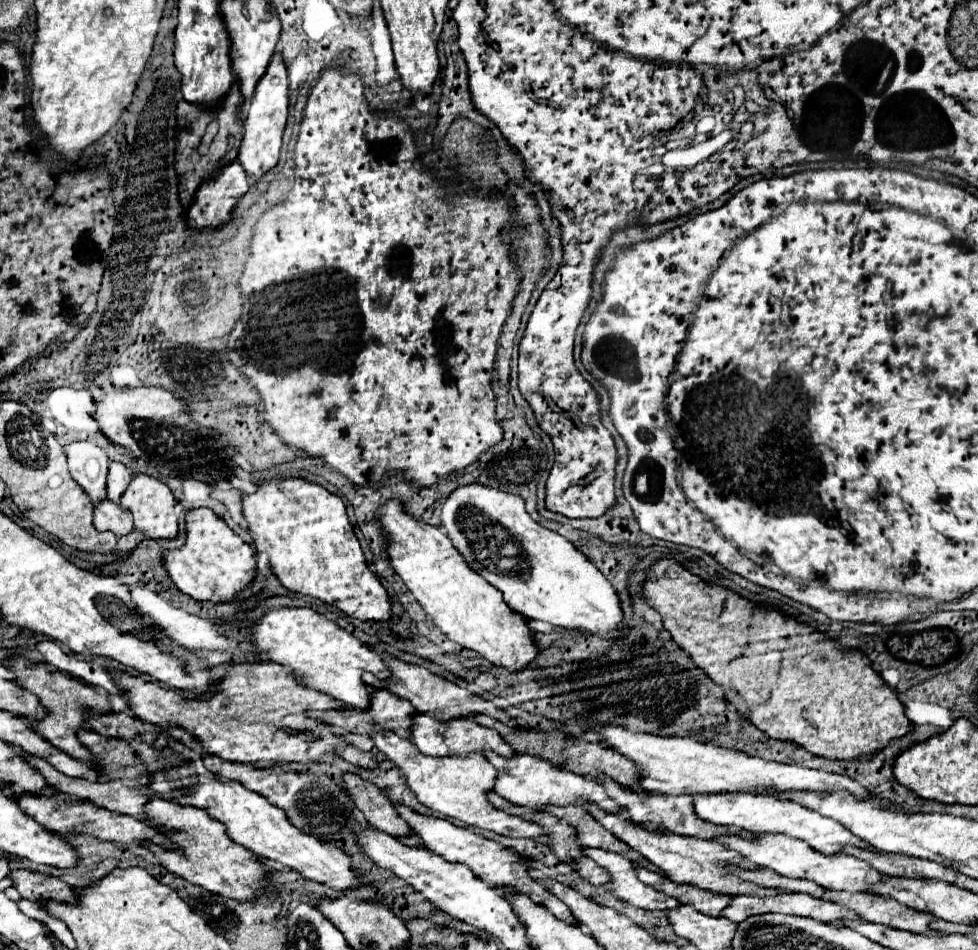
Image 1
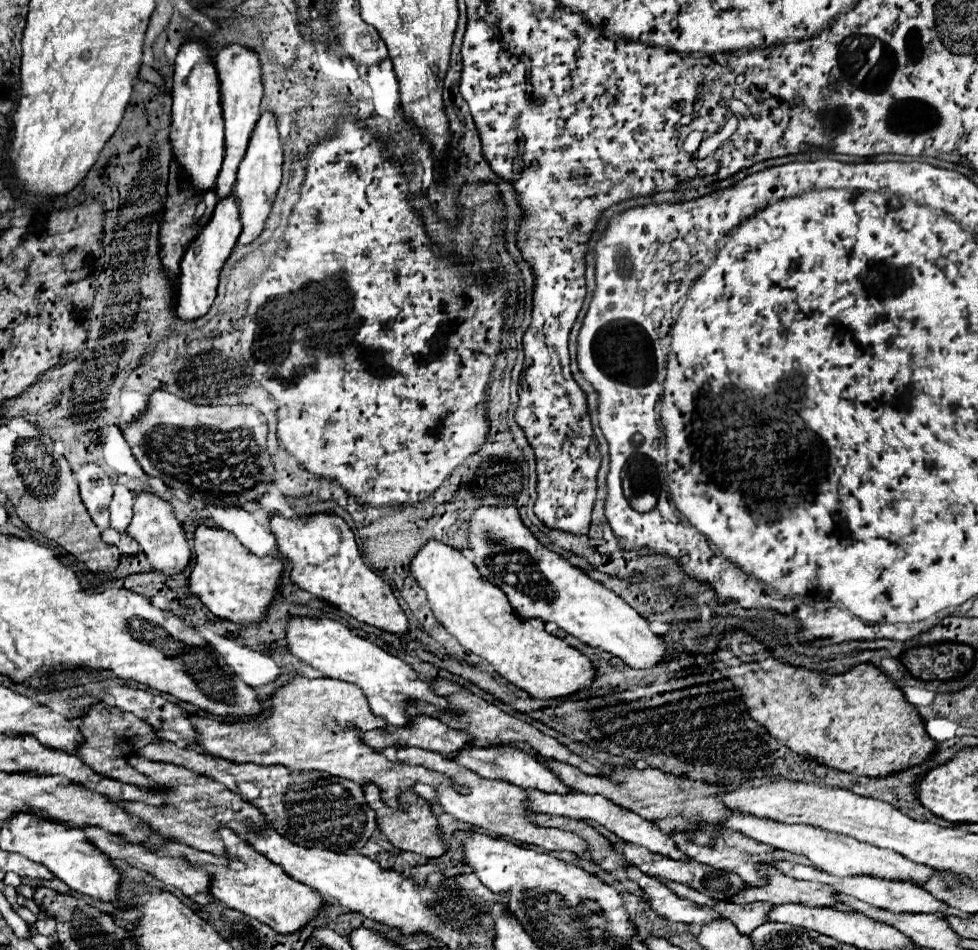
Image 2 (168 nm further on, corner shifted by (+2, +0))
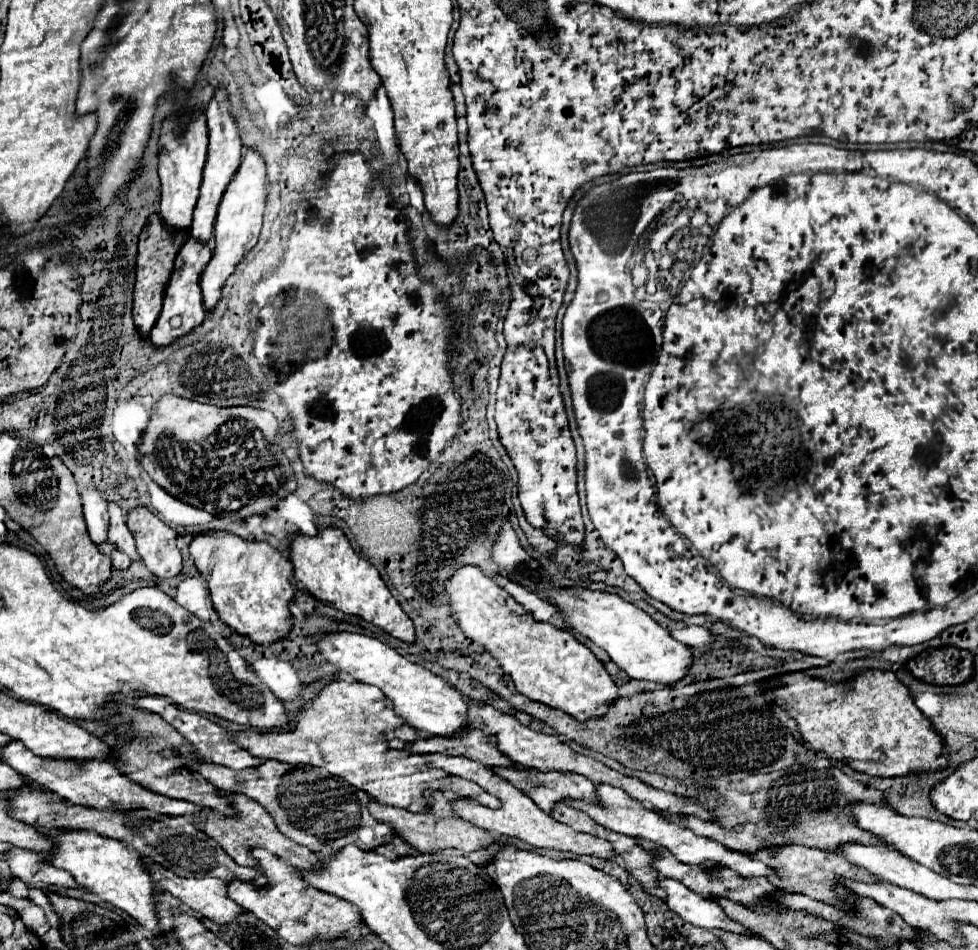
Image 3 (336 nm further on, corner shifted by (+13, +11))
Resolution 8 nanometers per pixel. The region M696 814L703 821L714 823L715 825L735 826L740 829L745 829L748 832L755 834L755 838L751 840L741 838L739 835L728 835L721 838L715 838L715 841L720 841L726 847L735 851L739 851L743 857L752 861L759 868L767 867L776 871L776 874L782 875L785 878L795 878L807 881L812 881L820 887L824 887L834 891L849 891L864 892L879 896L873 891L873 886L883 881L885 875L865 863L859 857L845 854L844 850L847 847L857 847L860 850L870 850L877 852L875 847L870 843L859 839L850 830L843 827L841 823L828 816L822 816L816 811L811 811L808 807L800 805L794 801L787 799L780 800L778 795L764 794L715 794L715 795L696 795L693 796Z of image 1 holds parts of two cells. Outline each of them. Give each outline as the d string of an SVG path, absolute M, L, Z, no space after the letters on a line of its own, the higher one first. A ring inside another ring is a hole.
M715 794L696 795L693 799L696 814L708 823L740 827L753 834L782 834L788 838L801 839L801 842L806 842L813 851L822 855L843 854L847 847L877 852L870 843L859 839L838 821L794 801L780 800L778 795Z
M755 834L751 840L741 838L739 835L728 835L715 838L726 847L739 851L743 857L752 861L759 868L767 867L776 871L776 874L785 878L795 878L812 881L820 887L834 891L864 892L879 896L873 891L873 886L883 881L885 875L865 863L859 857L850 854L822 855L813 851L806 842L801 839L788 838L782 834Z

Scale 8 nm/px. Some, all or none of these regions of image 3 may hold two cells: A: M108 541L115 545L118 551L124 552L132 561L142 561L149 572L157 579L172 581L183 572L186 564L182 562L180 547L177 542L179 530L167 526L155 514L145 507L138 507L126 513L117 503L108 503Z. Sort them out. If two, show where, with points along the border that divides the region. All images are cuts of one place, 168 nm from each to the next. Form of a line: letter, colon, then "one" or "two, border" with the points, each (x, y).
A: two, border (127, 513), (125, 523), (134, 539), (135, 547), (141, 560)

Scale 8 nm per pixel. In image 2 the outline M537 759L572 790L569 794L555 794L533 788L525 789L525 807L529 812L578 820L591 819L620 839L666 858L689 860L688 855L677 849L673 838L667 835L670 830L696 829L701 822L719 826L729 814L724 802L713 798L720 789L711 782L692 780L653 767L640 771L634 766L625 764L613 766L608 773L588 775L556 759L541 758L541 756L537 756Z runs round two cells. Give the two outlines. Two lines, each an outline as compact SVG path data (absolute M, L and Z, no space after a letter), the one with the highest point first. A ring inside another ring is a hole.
M537 756L537 759L539 763L545 764L546 768L550 768L566 787L582 793L602 795L616 805L634 811L634 814L655 823L666 834L670 830L696 829L701 822L719 826L729 814L724 802L713 798L720 789L711 782L692 780L653 767L640 771L634 766L625 764L613 766L608 773L588 775L556 759L541 758L541 756Z
M533 788L525 789L525 795L525 807L529 809L529 812L559 815L578 820L591 819L630 844L644 847L646 850L653 851L666 858L689 860L685 852L677 849L677 844L674 843L673 838L662 832L658 825L640 817L638 814L634 814L634 811L616 805L602 795L582 793L573 789L569 794L555 794L534 790Z

